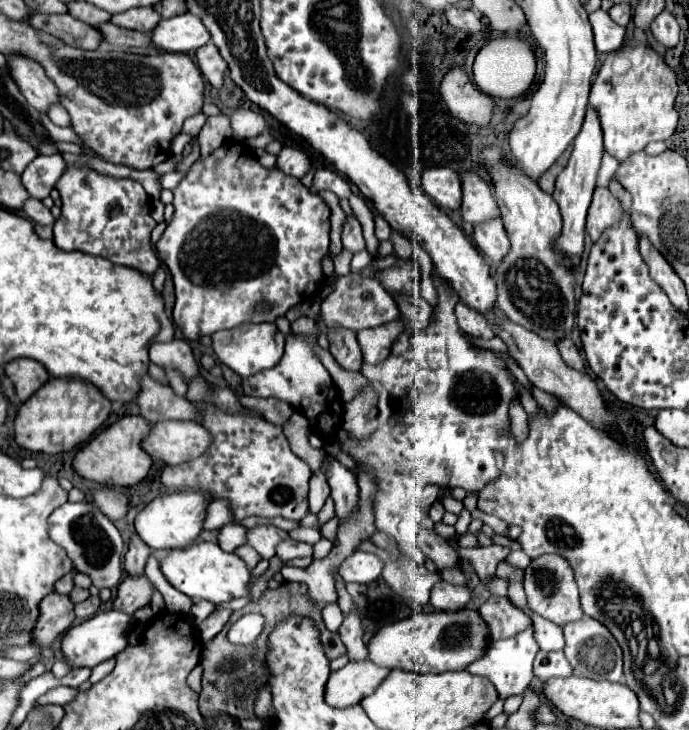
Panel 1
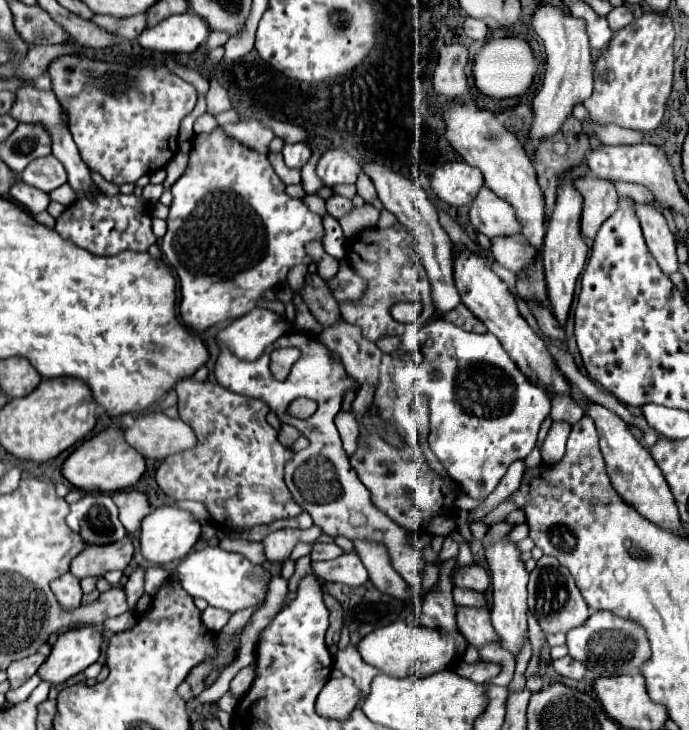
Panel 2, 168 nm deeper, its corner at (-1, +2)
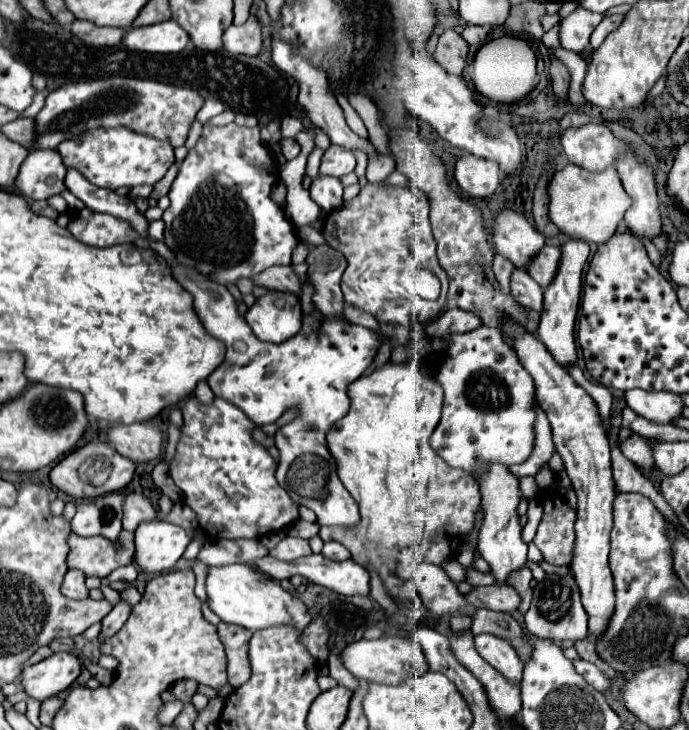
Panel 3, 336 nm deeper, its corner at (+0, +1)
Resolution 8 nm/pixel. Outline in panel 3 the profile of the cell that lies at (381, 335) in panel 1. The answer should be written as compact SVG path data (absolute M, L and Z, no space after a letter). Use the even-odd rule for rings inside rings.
M367 183L361 187L359 195L351 201L343 201L339 211L331 211L323 223L323 235L325 241L341 249L341 253L347 259L347 269L341 277L341 289L345 295L347 303L353 303L355 307L371 313L379 323L399 323L399 325L409 325L415 317L421 317L423 323L435 319L447 301L447 287L449 279L447 273L441 269L437 255L435 255L435 239L431 235L431 225L429 225L429 201L423 193L407 187L393 187L385 183ZM405 267L421 267L429 269L437 279L441 281L441 295L437 299L437 311L413 311L413 303L417 303L417 295L409 295L405 287L401 287L401 271Z

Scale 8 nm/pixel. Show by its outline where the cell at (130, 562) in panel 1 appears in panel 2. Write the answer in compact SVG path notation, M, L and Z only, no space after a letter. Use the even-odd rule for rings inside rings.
M138 566L138 568L128 576L128 582L126 582L124 590L126 590L126 594L128 594L130 610L134 610L138 598L144 594L144 568Z

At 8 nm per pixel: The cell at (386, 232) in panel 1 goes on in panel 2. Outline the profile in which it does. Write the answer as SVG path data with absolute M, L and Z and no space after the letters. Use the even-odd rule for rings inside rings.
M360 174L356 186L358 186L358 194L364 198L364 202L366 202L368 206L372 206L372 204L378 200L376 190L374 190L374 184L372 184L372 180L370 180L366 174Z

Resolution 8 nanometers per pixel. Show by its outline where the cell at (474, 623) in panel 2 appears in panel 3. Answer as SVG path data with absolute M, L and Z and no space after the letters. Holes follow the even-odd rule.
M481 633L479 637L475 637L475 647L477 653L505 679L509 679L511 683L521 683L523 663L519 661L515 649L507 641L493 637L489 633Z

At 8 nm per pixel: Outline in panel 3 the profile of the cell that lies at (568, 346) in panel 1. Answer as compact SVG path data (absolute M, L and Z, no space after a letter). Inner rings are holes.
M513 269L513 273L511 273L511 295L517 303L541 313L541 309L543 309L543 289L539 287L537 281L533 281L521 269Z

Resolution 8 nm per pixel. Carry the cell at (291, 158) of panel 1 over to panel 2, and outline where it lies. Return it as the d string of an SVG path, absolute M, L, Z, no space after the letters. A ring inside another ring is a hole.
M296 142L296 144L284 144L284 162L288 168L304 168L312 156L312 150L308 144L304 142Z

